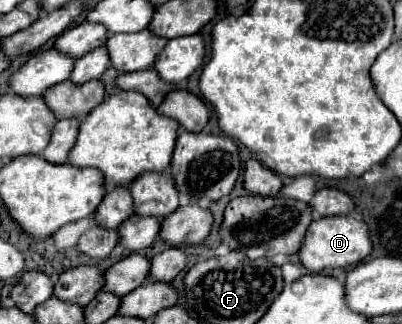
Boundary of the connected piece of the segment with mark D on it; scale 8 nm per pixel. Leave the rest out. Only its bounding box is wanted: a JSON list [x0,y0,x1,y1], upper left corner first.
[298,215,370,273]

